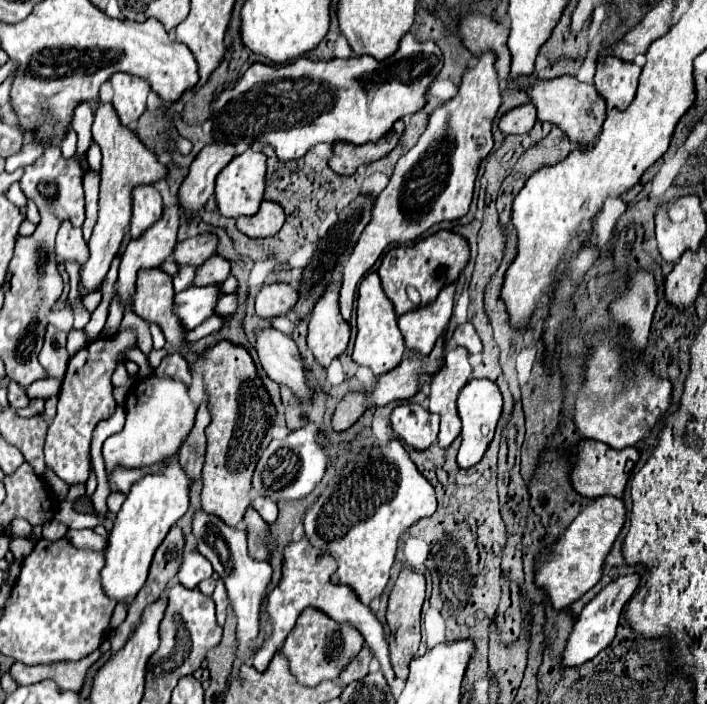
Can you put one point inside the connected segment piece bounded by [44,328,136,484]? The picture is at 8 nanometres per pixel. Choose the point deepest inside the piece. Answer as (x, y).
(85, 398)

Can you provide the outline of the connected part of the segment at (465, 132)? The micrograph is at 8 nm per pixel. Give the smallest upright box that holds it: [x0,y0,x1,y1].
[340,54,502,320]

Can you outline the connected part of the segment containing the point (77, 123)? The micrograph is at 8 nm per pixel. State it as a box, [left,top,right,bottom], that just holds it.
[72,102,92,158]

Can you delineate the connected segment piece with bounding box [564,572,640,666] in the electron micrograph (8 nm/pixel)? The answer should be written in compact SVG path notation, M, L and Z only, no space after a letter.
M638 572L620 576L618 580L612 580L606 588L602 588L598 592L598 596L584 606L584 610L578 616L578 620L574 624L574 630L572 630L572 634L568 638L566 650L564 650L564 664L566 666L580 666L580 664L592 660L600 650L604 650L614 640L622 608L632 598L632 594L638 588L638 584L640 584L640 574Z

